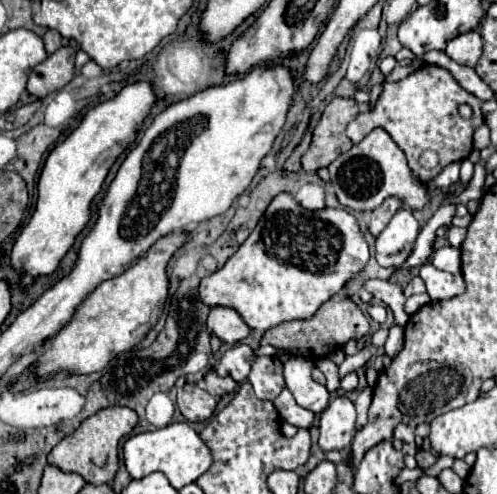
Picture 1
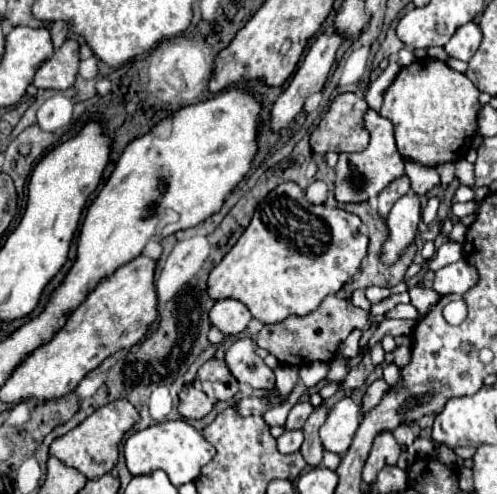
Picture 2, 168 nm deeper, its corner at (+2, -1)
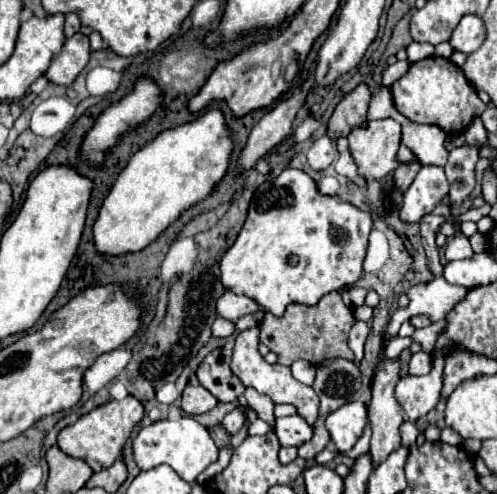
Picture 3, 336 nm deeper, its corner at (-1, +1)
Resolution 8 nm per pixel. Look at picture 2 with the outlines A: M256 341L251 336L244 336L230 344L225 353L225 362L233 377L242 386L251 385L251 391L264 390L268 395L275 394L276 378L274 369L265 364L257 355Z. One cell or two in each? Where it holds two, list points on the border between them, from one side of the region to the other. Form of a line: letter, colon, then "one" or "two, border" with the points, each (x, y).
A: one

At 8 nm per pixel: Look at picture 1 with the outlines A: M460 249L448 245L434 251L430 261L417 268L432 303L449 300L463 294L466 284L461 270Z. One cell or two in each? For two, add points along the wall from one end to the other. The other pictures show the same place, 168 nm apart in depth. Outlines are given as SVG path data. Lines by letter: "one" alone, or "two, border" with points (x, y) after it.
A: two, border (430, 260), (440, 269), (452, 273), (461, 273)

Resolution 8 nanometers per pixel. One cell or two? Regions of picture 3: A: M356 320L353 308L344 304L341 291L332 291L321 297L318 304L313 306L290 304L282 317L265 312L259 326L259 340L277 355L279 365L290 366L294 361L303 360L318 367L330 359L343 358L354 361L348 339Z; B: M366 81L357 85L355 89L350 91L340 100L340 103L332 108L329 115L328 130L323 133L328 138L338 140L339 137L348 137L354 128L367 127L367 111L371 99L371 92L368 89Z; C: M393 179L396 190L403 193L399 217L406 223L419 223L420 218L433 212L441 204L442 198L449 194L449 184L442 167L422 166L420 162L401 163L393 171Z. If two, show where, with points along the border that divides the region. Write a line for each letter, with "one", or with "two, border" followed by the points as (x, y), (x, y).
A: one
B: one
C: two, border (423, 166), (417, 171), (410, 184), (403, 191), (403, 194)

